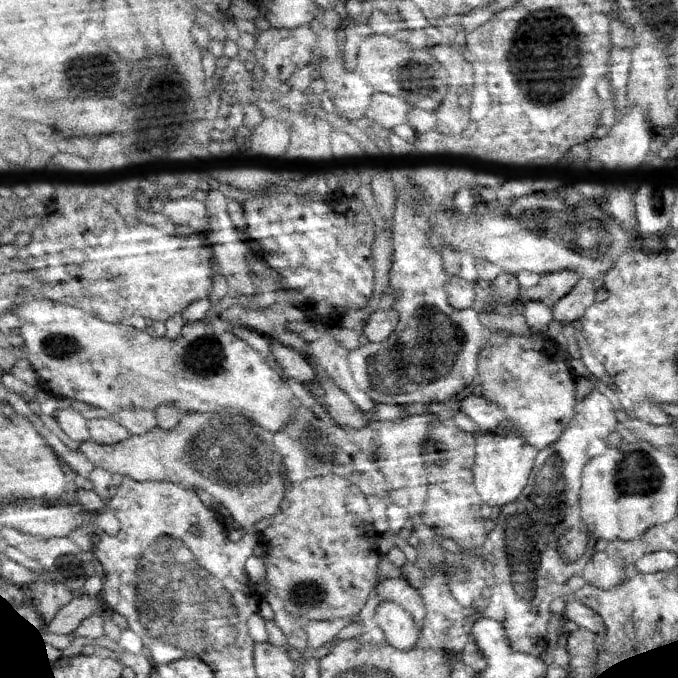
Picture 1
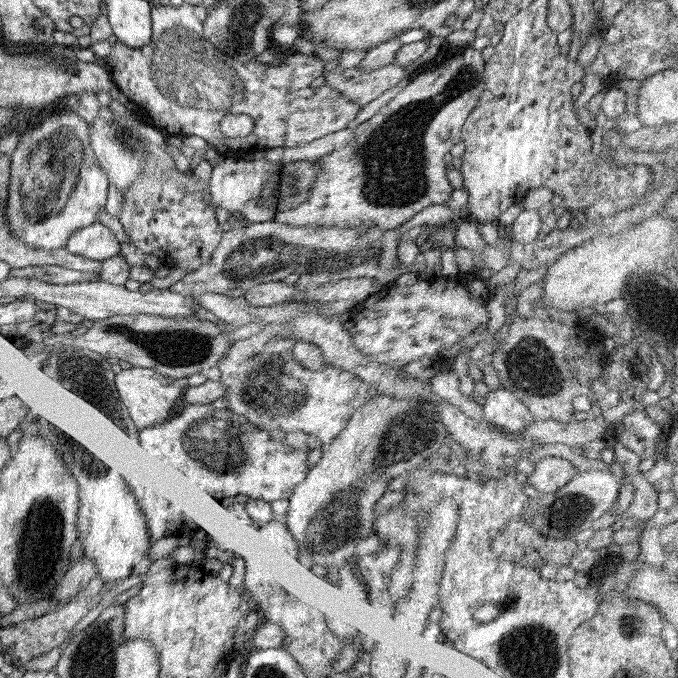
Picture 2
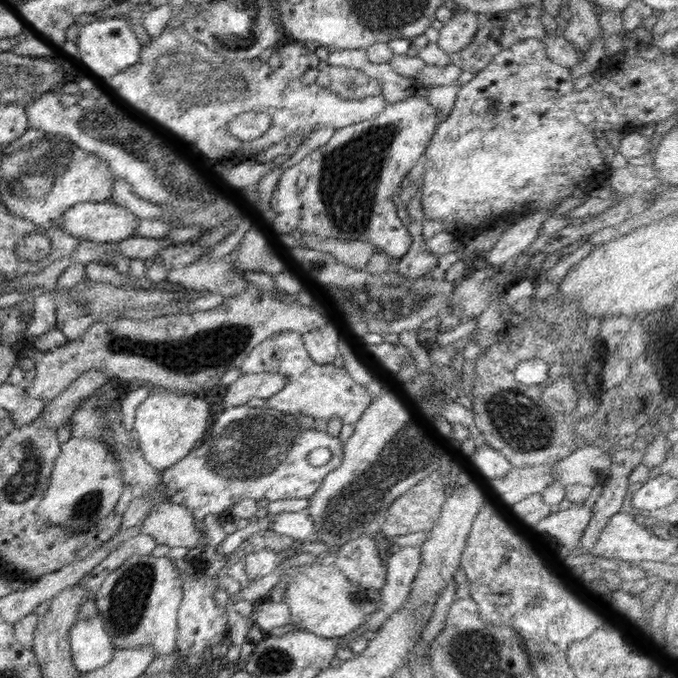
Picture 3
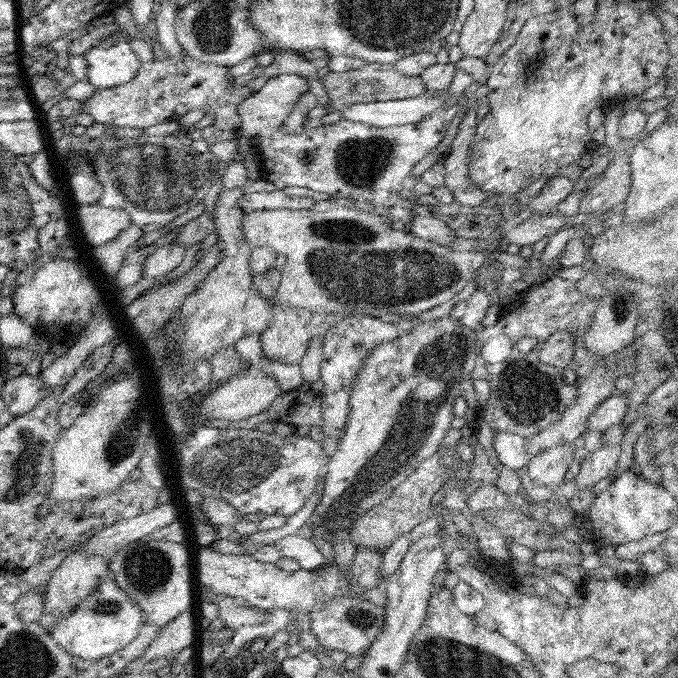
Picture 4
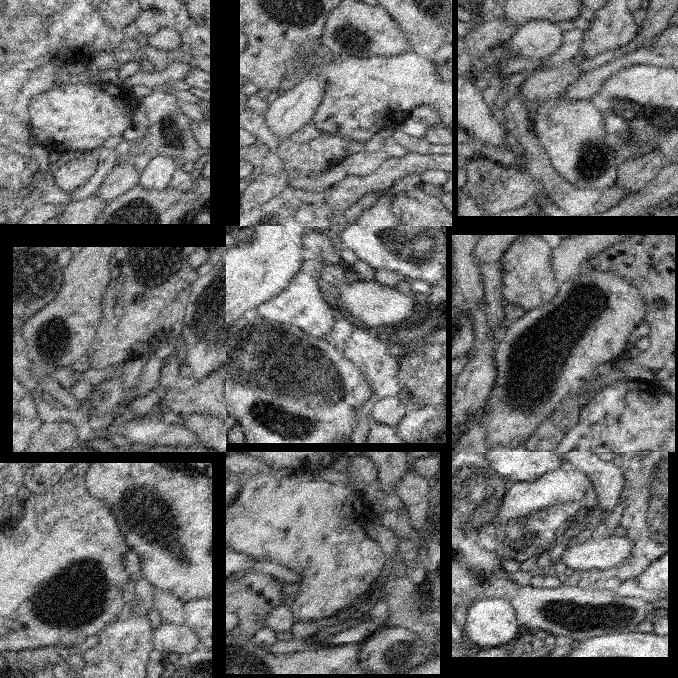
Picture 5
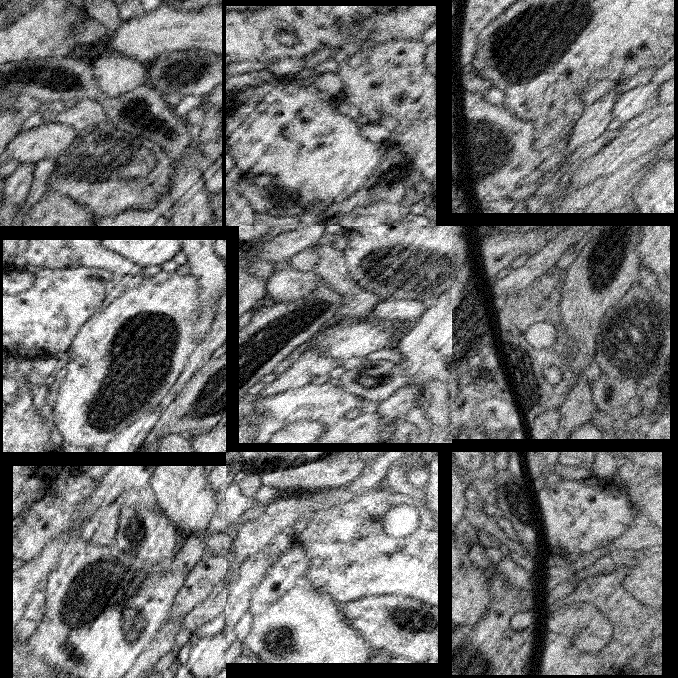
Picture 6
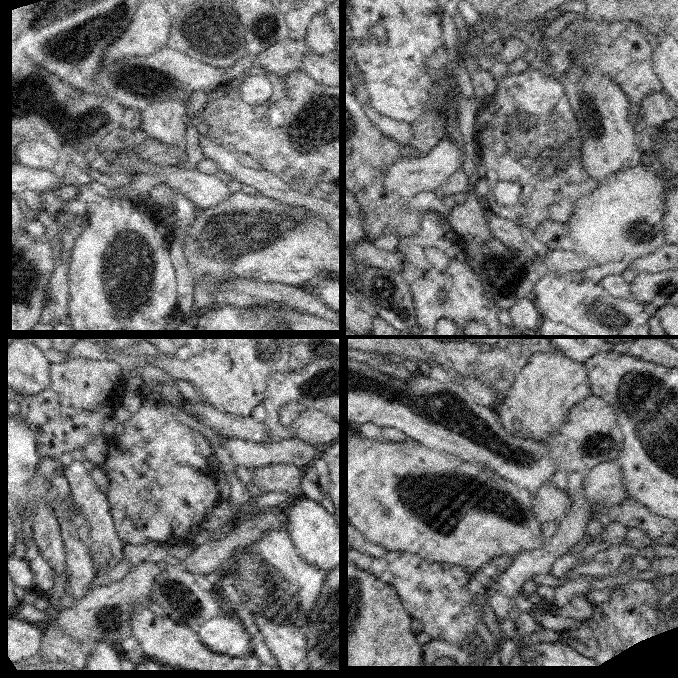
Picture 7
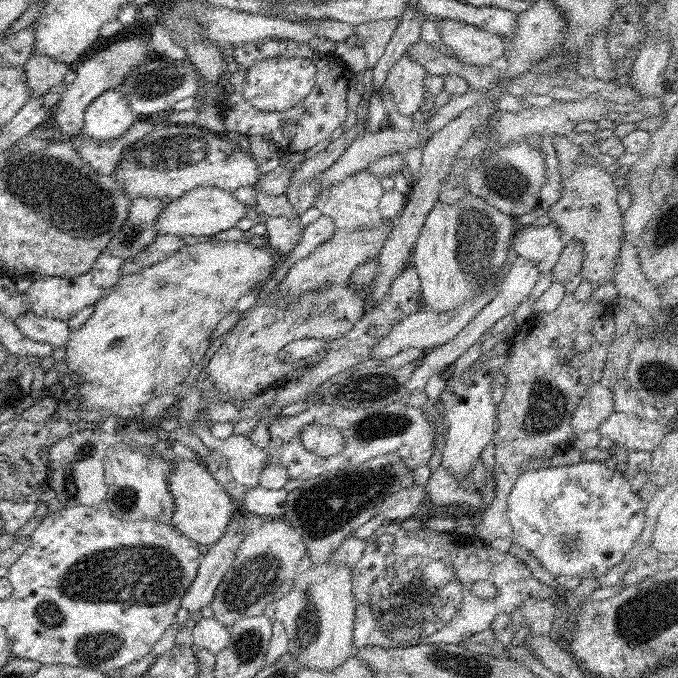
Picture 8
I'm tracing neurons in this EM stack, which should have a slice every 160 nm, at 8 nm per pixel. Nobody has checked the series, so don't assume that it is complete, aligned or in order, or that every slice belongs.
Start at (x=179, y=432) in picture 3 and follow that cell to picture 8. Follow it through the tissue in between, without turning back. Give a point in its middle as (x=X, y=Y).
(x=203, y=507)

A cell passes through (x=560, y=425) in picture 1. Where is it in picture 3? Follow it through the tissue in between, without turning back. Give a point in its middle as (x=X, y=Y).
(x=248, y=453)

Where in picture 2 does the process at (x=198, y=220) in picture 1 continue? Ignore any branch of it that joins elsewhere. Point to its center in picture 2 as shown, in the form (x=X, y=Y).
(x=528, y=226)

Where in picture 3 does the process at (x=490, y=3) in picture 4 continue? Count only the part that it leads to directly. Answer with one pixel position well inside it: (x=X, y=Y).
(x=456, y=35)

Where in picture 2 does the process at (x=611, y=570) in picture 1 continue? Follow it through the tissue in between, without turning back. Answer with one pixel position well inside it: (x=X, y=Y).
(x=5, y=417)

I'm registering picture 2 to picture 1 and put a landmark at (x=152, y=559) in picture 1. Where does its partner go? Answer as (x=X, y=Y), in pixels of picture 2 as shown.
(x=228, y=74)

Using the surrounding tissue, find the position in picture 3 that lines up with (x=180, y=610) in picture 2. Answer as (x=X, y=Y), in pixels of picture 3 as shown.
(x=202, y=583)

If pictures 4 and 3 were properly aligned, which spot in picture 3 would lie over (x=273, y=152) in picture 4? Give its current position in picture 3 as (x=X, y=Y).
(x=270, y=175)

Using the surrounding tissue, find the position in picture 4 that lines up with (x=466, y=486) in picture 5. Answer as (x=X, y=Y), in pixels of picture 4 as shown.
(x=167, y=184)

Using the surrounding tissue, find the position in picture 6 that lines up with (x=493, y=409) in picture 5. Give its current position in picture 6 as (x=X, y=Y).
(x=172, y=320)

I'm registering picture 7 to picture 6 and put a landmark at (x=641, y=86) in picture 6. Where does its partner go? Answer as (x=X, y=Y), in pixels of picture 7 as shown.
(x=17, y=159)

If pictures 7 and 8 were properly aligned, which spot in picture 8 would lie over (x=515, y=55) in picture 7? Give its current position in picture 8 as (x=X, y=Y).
(x=502, y=617)

